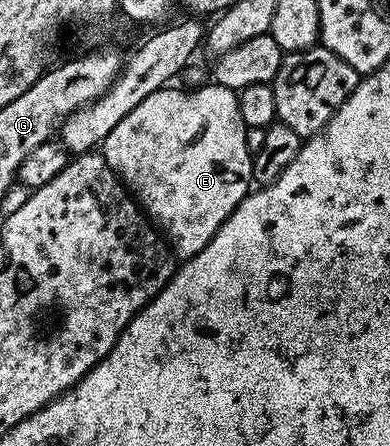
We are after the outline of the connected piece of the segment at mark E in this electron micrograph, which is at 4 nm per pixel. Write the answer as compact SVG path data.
M208 82L204 88L195 88L192 92L186 92L183 88L175 87L164 86L157 89L153 94L149 94L149 98L145 98L131 113L125 114L125 118L121 119L121 122L118 122L117 126L103 140L101 155L107 159L107 164L115 171L116 176L123 181L123 187L135 197L139 207L161 229L172 253L176 257L186 258L205 250L205 246L211 241L213 234L217 234L217 230L229 218L229 214L233 214L233 210L237 210L237 206L246 198L248 192L252 191L251 161L253 157L249 154L249 146L247 145L248 127L241 118L241 106L236 89L226 88L214 82Z

